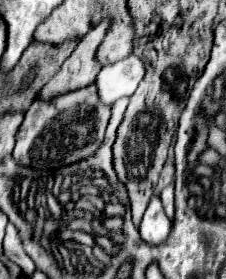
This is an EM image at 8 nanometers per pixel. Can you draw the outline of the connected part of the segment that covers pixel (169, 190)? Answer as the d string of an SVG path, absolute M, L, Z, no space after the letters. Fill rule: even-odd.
M174 184L166 186L166 188L162 190L160 198L162 198L162 204L164 204L166 216L168 216L170 220L174 220L174 210L176 210L176 208L174 208Z

